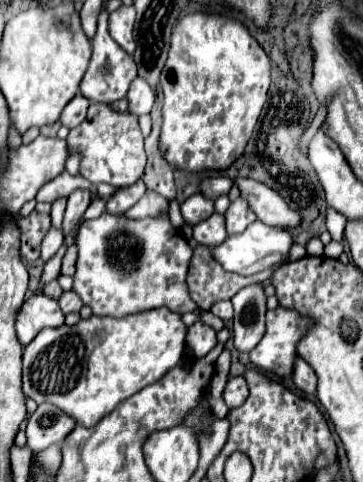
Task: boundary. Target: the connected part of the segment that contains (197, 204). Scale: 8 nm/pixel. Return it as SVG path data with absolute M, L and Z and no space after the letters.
M196 193L180 205L180 211L188 225L196 225L214 213L214 203L206 197L202 197L200 193Z

